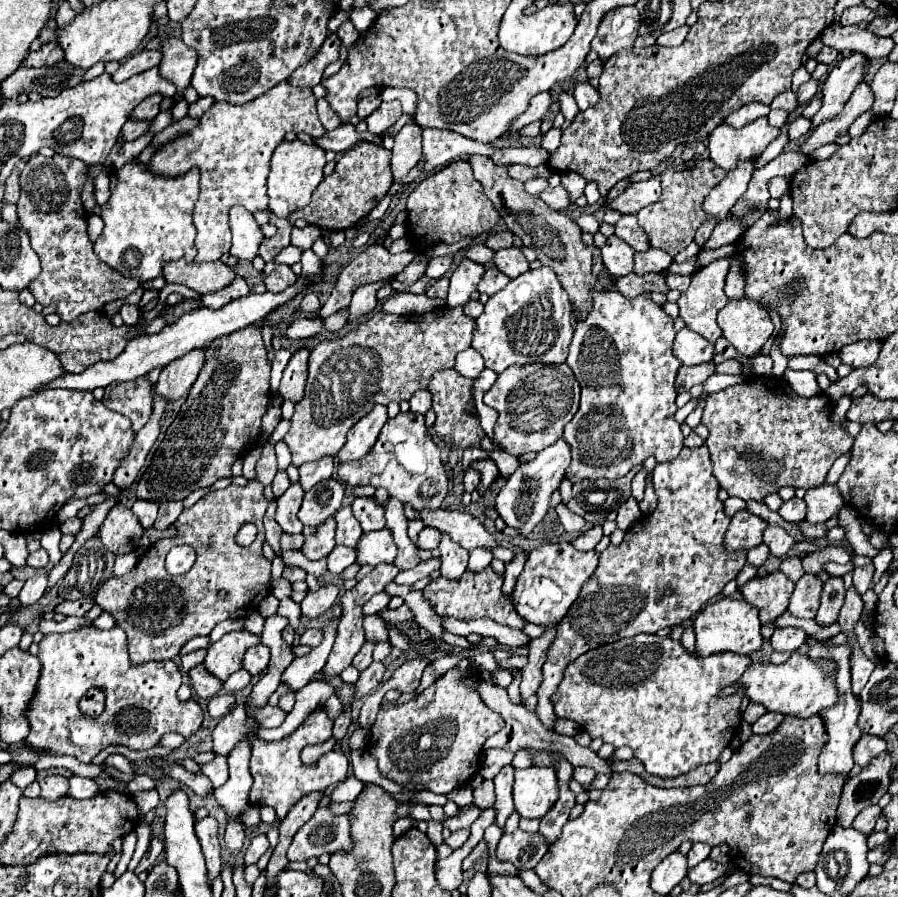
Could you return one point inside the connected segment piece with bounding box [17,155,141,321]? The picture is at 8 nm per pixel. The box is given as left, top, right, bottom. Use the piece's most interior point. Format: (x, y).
(73, 279)

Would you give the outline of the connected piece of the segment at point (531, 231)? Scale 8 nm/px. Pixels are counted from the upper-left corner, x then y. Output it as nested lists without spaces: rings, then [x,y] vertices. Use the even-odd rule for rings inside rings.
[[[471,155],[469,163],[475,171],[475,179],[483,185],[483,193],[503,217],[507,229],[517,235],[525,247],[533,249],[543,265],[551,267],[557,273],[563,289],[569,293],[575,319],[587,319],[587,315],[591,313],[591,293],[609,291],[615,285],[615,277],[605,269],[601,261],[599,247],[585,245],[581,241],[581,229],[573,223],[573,219],[559,211],[551,211],[541,199],[525,193],[523,183],[507,175],[507,167],[495,165],[489,157],[483,155]]]

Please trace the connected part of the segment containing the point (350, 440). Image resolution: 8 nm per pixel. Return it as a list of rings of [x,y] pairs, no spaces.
[[[375,405],[363,419],[359,419],[347,433],[347,443],[339,451],[339,461],[353,461],[361,459],[371,451],[375,445],[375,439],[379,437],[381,427],[387,421],[387,407],[385,405]]]

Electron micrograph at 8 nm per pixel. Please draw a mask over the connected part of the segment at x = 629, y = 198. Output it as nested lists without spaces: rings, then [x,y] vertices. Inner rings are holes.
[[[653,177],[649,181],[633,183],[613,201],[605,201],[605,207],[617,209],[623,215],[637,215],[639,209],[659,201],[659,195],[661,195],[661,183],[659,183],[659,177]]]

